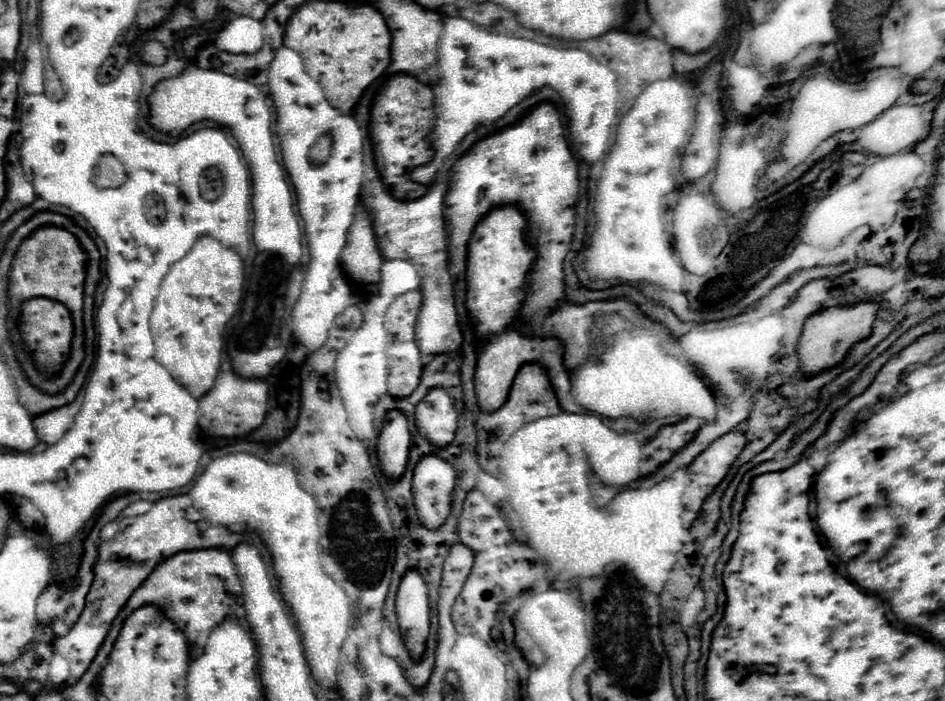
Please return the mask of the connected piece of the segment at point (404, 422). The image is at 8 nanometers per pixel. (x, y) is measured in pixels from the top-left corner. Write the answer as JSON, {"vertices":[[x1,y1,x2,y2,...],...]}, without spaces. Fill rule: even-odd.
{"vertices":[[392,409,386,413,382,433,378,437,378,459,382,471,396,479,404,473,408,463,408,449,410,449,410,429,408,419,402,411]]}

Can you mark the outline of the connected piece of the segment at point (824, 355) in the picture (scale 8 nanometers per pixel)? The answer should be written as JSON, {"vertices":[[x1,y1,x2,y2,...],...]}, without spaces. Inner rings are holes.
{"vertices":[[856,301,850,305,834,305,834,307,820,307,814,315,810,315,804,323,800,341,798,341,798,359,800,359,800,367,804,373,808,375,816,375,836,363,840,363,844,359,844,355,848,353,848,349,860,341,866,339,872,333,872,323,876,319,876,311,878,311,878,303,876,301]]}

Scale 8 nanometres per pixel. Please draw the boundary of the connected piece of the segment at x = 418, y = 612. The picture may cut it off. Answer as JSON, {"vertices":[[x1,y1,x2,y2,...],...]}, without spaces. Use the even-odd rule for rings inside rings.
{"vertices":[[408,569,402,575,396,593,396,615,408,651,412,657,420,657,430,629,430,607,428,587,418,569]]}

